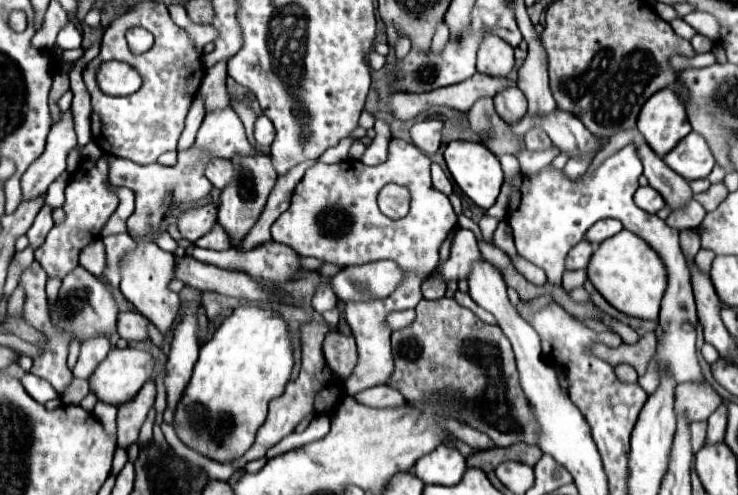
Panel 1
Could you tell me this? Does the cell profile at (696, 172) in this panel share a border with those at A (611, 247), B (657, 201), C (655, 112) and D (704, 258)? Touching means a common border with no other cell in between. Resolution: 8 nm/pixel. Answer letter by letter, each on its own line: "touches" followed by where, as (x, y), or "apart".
A: apart
B: apart
C: touches (677, 143)
D: apart

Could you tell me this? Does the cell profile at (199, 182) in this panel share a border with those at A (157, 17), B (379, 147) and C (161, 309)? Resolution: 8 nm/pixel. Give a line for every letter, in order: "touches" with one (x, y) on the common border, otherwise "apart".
A: touches (129, 159)
B: apart
C: touches (144, 238)

